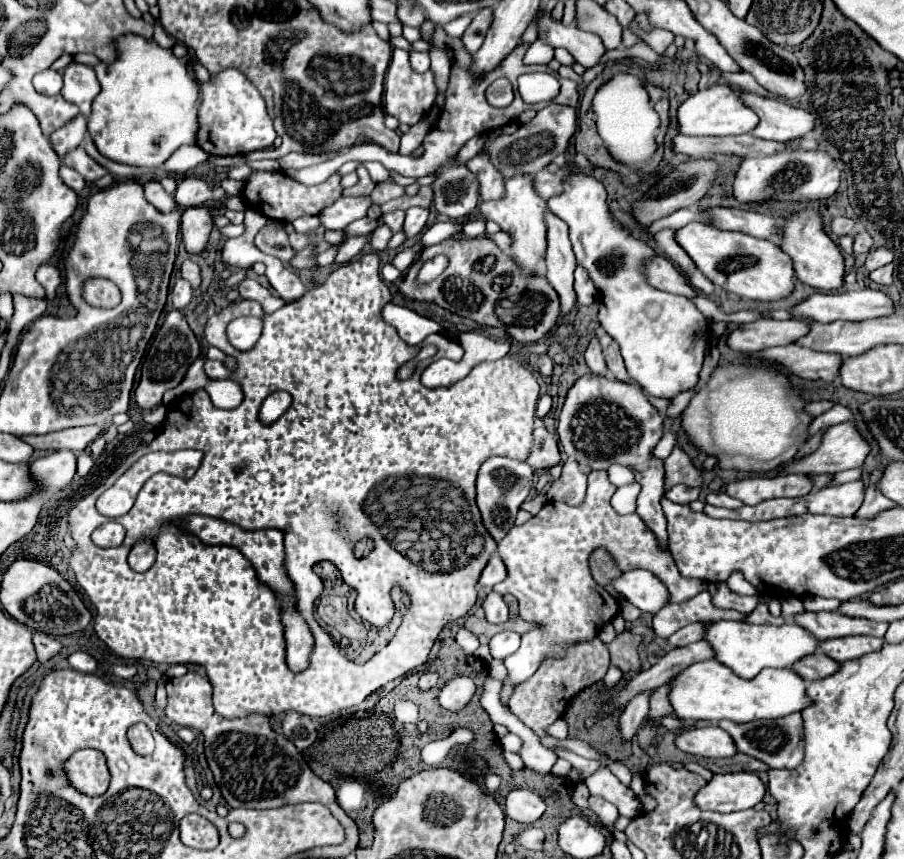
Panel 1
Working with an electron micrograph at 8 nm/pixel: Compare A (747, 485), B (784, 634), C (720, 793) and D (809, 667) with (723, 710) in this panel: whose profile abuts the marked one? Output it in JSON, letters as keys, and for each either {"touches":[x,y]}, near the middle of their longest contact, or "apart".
{"A":"apart","B":{"touches":[751,677]},"C":"apart","D":{"touches":[798,675]}}

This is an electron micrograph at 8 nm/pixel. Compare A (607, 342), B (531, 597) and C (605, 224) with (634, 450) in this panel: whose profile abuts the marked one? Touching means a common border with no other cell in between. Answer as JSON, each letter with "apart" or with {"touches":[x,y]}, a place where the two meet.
{"A":{"touches":[620,381]},"B":{"touches":[651,531]},"C":{"touches":[641,386]}}

